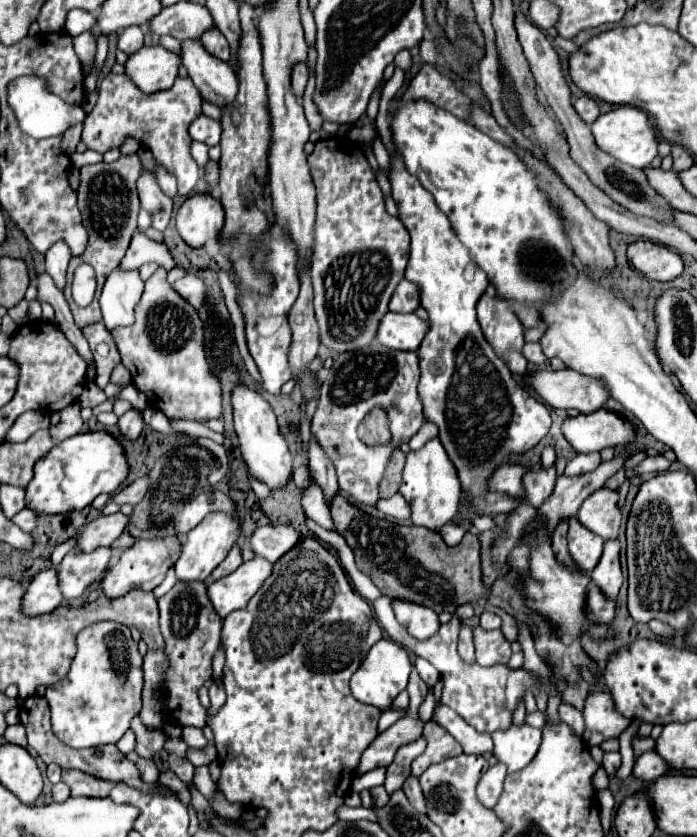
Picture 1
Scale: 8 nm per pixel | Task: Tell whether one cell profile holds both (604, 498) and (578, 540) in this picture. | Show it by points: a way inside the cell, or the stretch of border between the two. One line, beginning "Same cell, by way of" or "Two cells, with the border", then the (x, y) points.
Two cells, with the border (576, 516), (589, 531), (602, 537), (604, 542)

